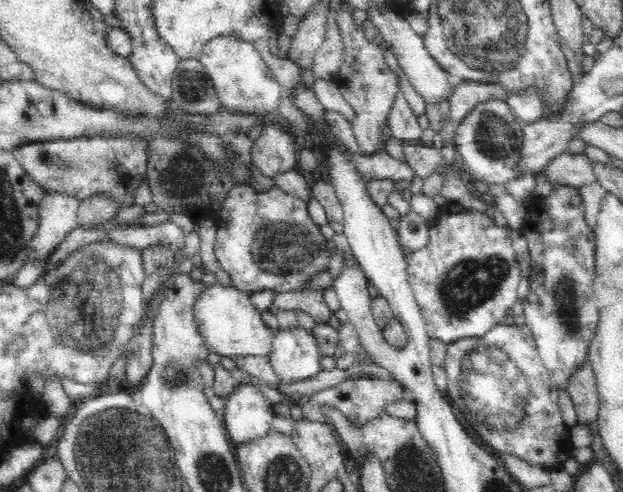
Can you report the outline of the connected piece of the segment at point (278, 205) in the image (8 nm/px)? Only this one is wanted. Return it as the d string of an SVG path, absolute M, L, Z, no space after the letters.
M275 184L264 191L234 185L212 218L216 226L213 254L217 266L225 274L229 274L227 278L235 288L249 297L253 292L265 289L272 289L277 293L297 290L308 276L328 268L329 255L325 251L327 241L321 235L319 227L310 219L307 203L288 195Z

